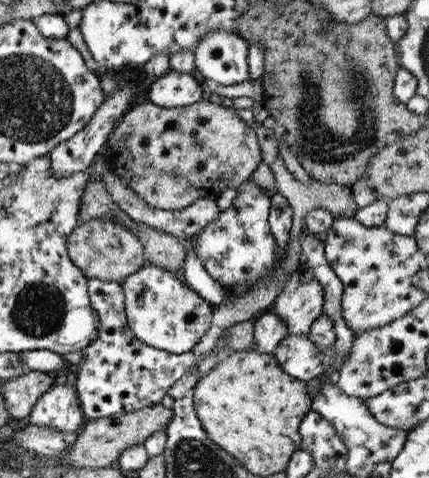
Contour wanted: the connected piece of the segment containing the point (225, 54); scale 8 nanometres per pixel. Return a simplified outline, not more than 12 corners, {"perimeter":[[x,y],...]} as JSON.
{"perimeter":[[240,33],[205,34],[194,52],[208,84],[249,79],[248,41]]}

